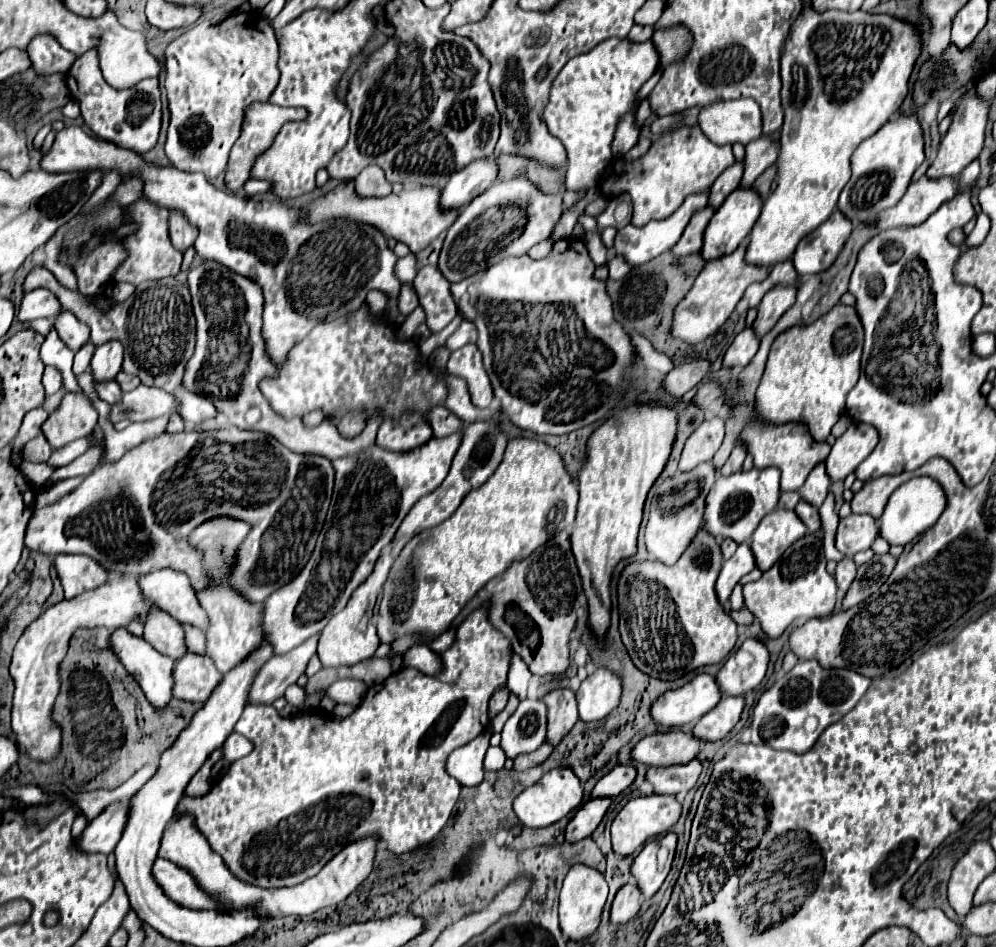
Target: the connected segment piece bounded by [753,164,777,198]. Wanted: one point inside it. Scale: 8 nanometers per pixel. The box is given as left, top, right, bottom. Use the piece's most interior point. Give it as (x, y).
(763, 183)

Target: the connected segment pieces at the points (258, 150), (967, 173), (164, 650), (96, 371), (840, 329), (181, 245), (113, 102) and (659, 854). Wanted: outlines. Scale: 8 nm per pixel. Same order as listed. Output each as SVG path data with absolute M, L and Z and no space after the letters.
M255 102L247 108L247 116L245 116L245 124L243 124L243 134L241 138L235 142L235 146L231 148L231 158L229 158L229 166L227 166L227 174L225 174L225 186L231 192L239 192L243 190L243 184L247 180L251 180L251 168L257 156L261 156L275 140L275 136L279 134L279 128L287 122L295 122L295 120L305 120L307 112L303 108L283 108L283 106L275 106L275 104L261 104Z
M973 160L963 172L961 172L961 184L967 188L971 182L975 182L979 176L979 160Z
M153 608L145 622L145 640L161 654L179 660L187 652L185 632L181 624L171 624L171 616L161 608Z
M109 340L97 346L93 360L91 360L93 378L97 382L113 380L117 372L121 370L121 362L123 362L123 346L119 344L119 340Z
M837 304L831 312L821 316L809 326L795 326L783 334L779 334L771 346L765 374L757 388L755 396L755 416L765 424L787 424L801 422L809 428L811 436L817 442L825 442L833 424L845 412L845 396L859 380L859 360L863 348L863 326L853 306Z
M171 210L169 212L169 236L171 236L173 246L185 252L189 246L193 246L197 238L197 228L189 224L189 220L179 210Z
M91 48L83 56L79 56L69 68L67 88L71 92L71 98L77 100L81 106L83 122L93 130L99 140L113 142L115 146L133 150L137 154L147 152L155 146L161 128L161 92L157 78L145 78L131 88L115 90L105 82L99 68L97 52L95 48Z
M669 832L661 840L649 840L633 862L633 876L645 898L651 898L665 882L675 856L677 836Z

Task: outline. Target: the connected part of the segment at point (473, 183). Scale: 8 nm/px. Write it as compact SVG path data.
M493 158L473 160L449 178L449 184L441 194L441 206L447 210L467 206L497 180L497 174L499 166Z

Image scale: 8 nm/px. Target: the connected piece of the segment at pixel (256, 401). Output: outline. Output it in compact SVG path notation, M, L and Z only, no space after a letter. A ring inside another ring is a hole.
M205 260L189 270L187 282L193 298L193 314L197 318L197 346L183 378L183 386L187 390L197 390L203 398L211 400L229 424L241 430L265 432L297 454L319 454L335 460L375 444L379 420L371 420L371 424L367 424L355 438L341 438L337 426L327 424L327 420L315 428L309 428L301 422L301 418L287 420L275 414L275 410L267 404L259 382L267 376L277 376L277 368L265 354L265 344L261 338L263 292L253 280L231 272L219 262Z

